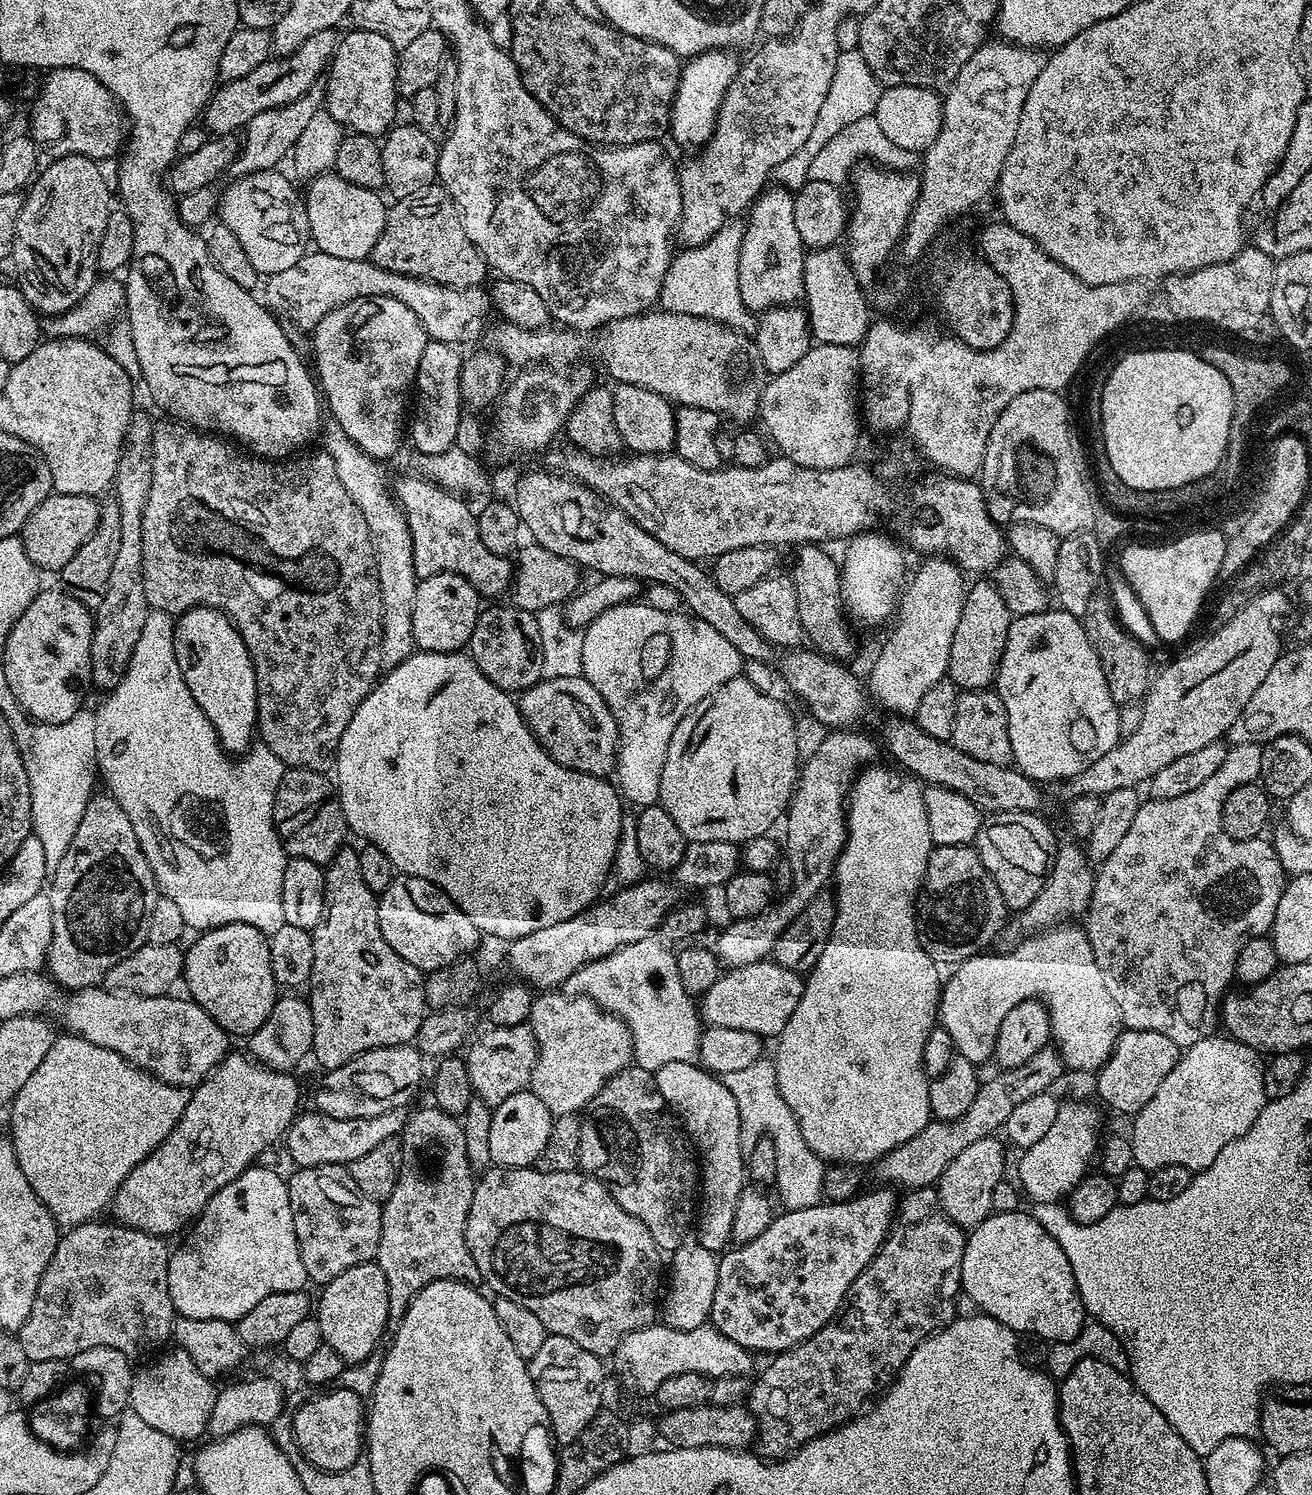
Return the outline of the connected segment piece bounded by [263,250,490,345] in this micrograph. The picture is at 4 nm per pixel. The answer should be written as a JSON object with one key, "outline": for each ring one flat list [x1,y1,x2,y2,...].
{"outline":[[319,250,305,251,294,266,278,270,278,274,267,277,263,299,277,317,292,323,296,330,313,330,323,316,360,297,389,296,414,310,418,321,427,332,429,340,455,345,484,315,490,312,490,296,483,287,451,288,449,284,436,284,432,280,421,280,418,276,403,276,380,268,371,258,334,258]]}

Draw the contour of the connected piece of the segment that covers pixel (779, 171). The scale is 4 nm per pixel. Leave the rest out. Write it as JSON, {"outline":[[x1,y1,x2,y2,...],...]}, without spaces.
{"outline":[[857,51,840,52,836,57,834,66,834,78,830,82,830,94,826,94,826,102,818,109,818,118,814,121,814,127,810,129,810,138,802,142,802,147,798,149,798,154,790,154,782,166,778,166,774,173,774,180,779,187,789,190,798,190,809,180,808,171,810,162,814,162,814,157,834,138,841,130,846,130,846,126,851,126,853,122,858,122,867,116,874,116,875,107,882,91,882,85,874,74,870,74,870,66,866,66,866,58]]}

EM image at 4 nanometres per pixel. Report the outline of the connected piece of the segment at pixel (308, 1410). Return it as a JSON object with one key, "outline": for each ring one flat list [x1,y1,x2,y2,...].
{"outline":[[350,1386,334,1389,314,1400,303,1401,293,1413,295,1442,303,1456,327,1472,348,1469,357,1463,364,1446,364,1400]]}

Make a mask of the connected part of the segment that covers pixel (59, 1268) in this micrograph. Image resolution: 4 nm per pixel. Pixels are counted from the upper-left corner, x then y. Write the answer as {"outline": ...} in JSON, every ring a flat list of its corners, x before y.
{"outline":[[89,1222,79,1224,77,1228,67,1229,61,1235,58,1246,54,1250,46,1270,41,1274,36,1297,34,1298,34,1306,30,1310,30,1318,26,1318,26,1322,18,1330,20,1345,22,1350,26,1350,26,1358,29,1362,33,1360,71,1361,73,1356,82,1354,82,1350,90,1350,90,1346,110,1346,114,1350,122,1350,122,1354,126,1354,130,1358,137,1358,136,1356,142,1355,143,1352,153,1351,152,1353,155,1353,169,1343,172,1335,172,1321,178,1315,176,1309,172,1306,170,1286,168,1285,169,1245,164,1245,167,1243,161,1237,151,1236,148,1232,143,1232,137,1228,126,1228,124,1225,115,1222,109,1222,109,1224,100,1223]]}

